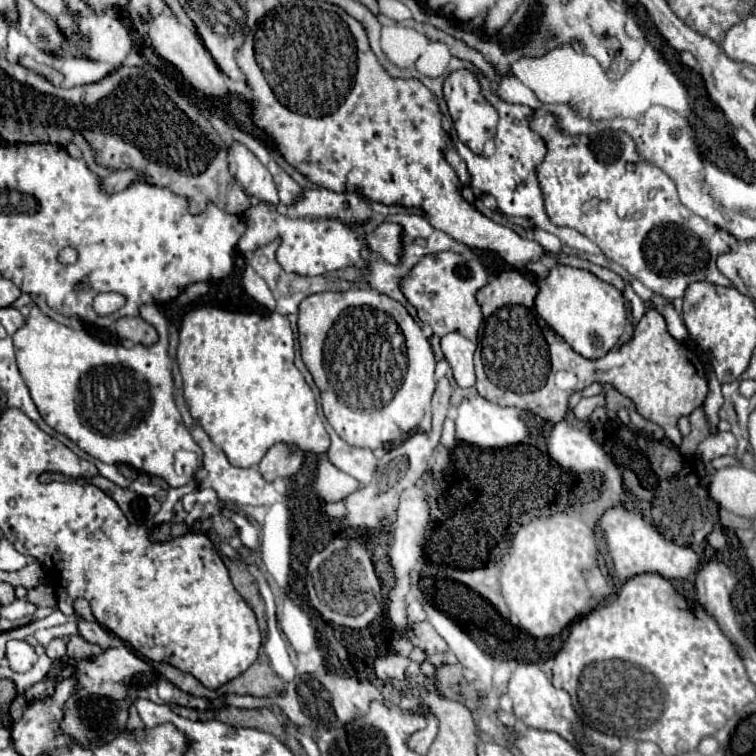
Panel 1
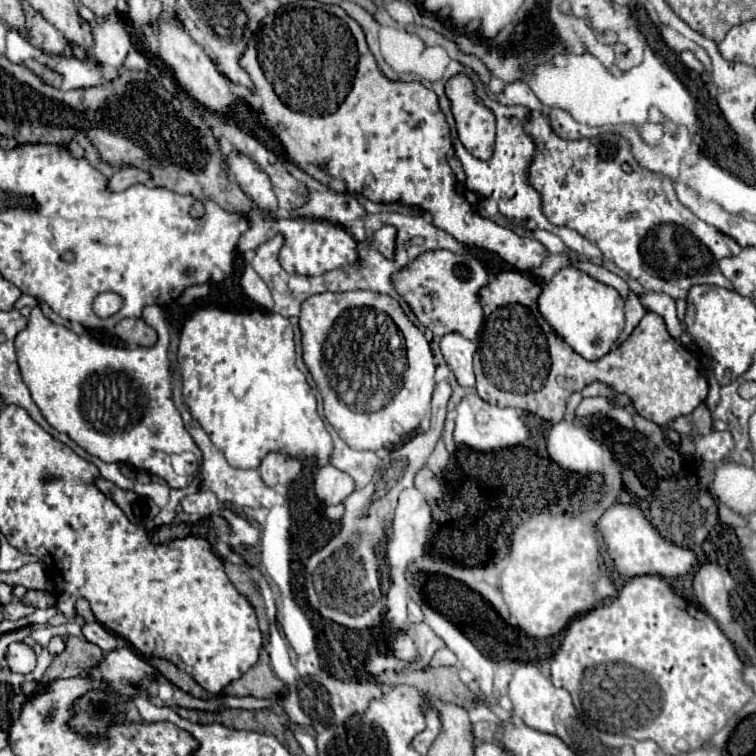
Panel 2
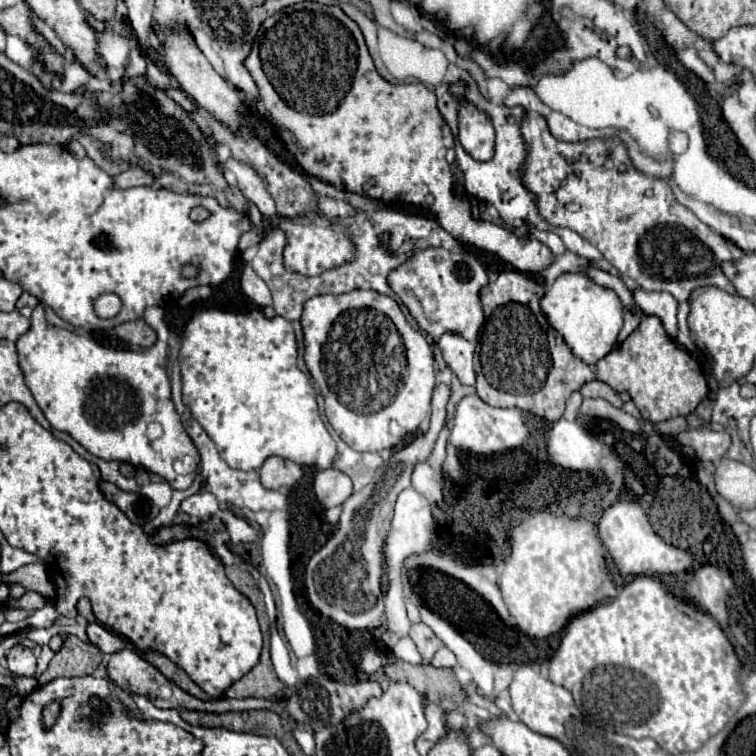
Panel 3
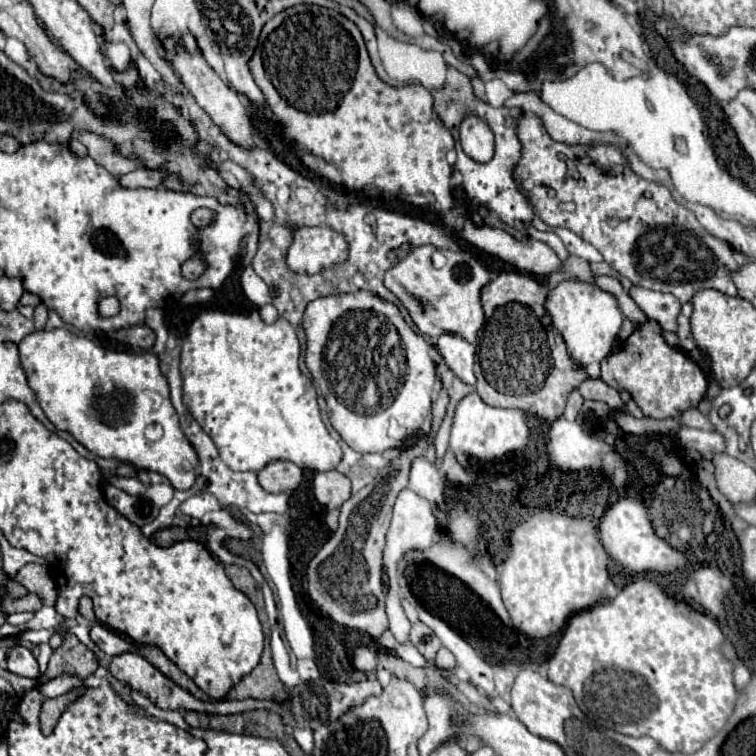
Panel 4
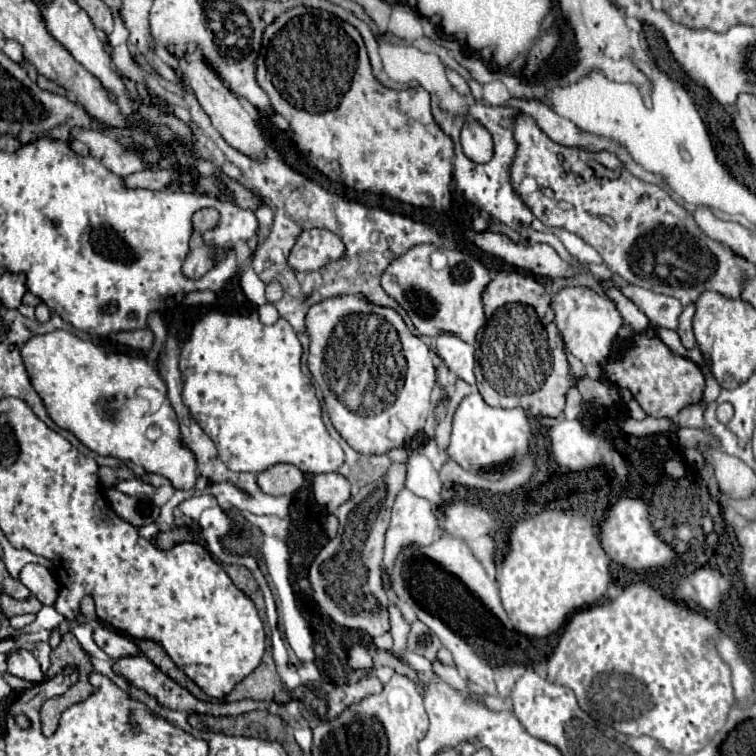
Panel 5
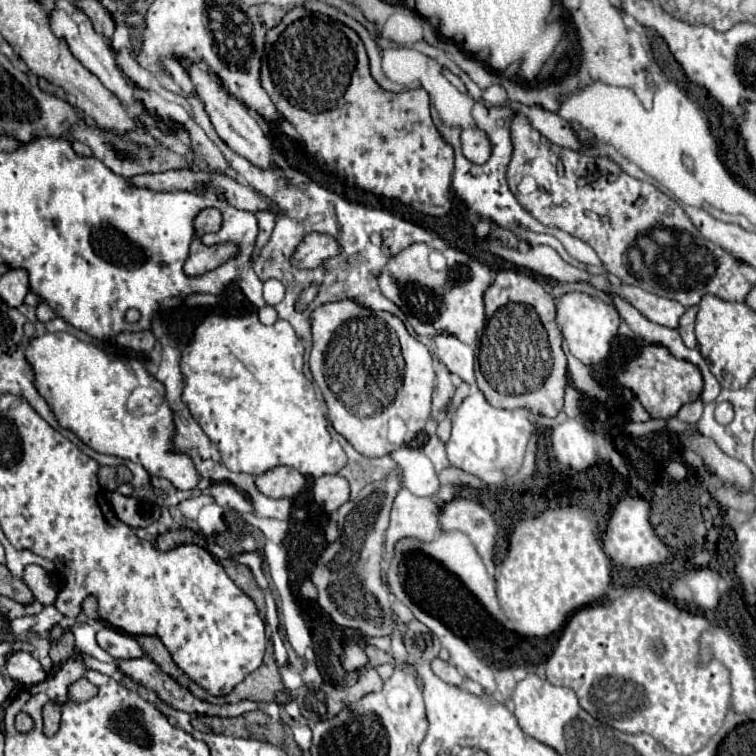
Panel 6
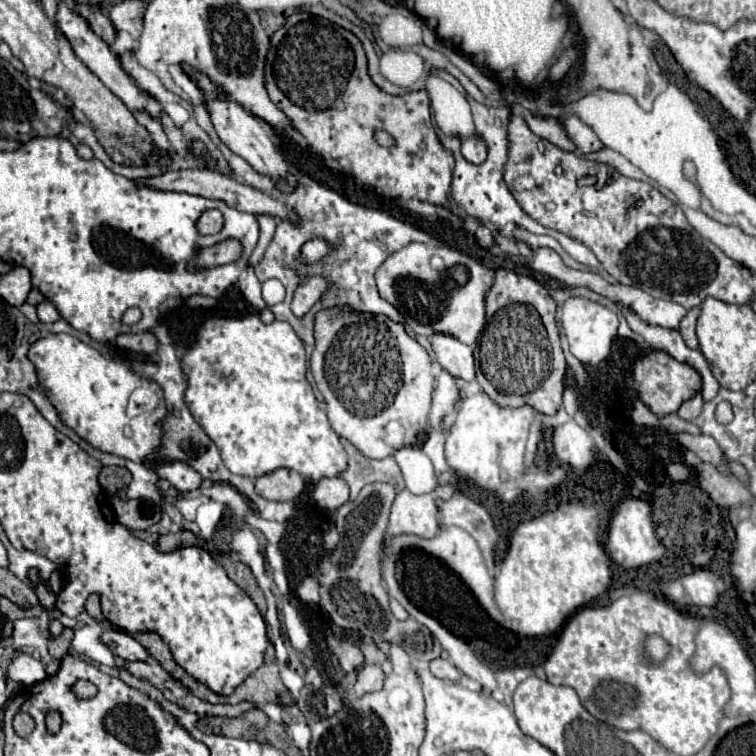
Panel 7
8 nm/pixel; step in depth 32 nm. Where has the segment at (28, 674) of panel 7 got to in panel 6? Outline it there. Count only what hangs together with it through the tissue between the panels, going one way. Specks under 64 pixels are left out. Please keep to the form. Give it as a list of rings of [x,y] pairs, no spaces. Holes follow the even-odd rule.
[[[24,650],[10,654],[6,666],[8,666],[8,676],[16,678],[24,684],[38,684],[38,682],[46,680],[46,672],[42,670],[40,662]]]

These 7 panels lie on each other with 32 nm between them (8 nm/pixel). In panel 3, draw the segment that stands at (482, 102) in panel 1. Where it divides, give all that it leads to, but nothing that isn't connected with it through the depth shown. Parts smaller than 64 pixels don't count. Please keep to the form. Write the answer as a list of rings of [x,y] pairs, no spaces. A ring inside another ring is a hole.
[[[458,80],[448,88],[458,102],[458,140],[474,160],[490,160],[494,152],[494,128],[490,116],[466,100],[466,82]]]

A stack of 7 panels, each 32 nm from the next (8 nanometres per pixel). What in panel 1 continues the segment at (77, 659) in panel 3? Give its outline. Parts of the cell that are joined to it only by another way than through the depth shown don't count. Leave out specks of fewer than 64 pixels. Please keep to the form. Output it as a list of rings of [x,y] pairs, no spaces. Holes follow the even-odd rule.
[[[70,636],[70,640],[68,640],[68,656],[70,658],[86,658],[86,656],[92,656],[98,652],[102,652],[102,648],[98,644],[84,640],[82,636]]]

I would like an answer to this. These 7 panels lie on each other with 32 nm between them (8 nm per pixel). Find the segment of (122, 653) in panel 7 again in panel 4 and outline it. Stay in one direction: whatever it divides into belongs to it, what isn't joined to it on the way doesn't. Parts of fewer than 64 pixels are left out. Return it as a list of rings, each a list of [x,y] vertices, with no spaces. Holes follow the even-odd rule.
[[[94,624],[90,628],[90,638],[92,642],[108,656],[116,656],[120,652],[126,652],[126,650],[132,650],[132,642],[128,638],[124,638],[122,634],[114,632],[114,630],[108,630],[106,626],[102,624]]]

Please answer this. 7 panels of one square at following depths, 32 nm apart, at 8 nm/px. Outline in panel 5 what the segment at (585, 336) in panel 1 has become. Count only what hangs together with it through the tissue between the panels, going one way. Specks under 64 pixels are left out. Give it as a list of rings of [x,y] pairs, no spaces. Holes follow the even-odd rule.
[[[564,286],[552,296],[550,306],[554,312],[554,324],[558,326],[560,334],[564,334],[562,338],[568,352],[586,366],[589,377],[599,379],[600,363],[610,354],[612,342],[624,322],[614,300],[606,294],[594,292],[588,286]]]

